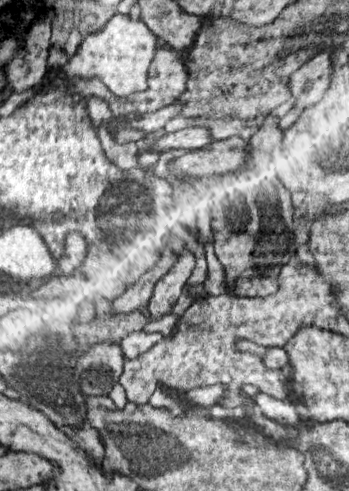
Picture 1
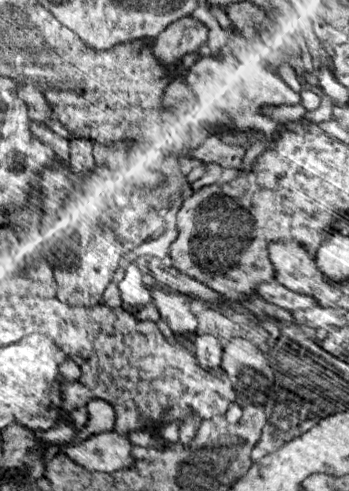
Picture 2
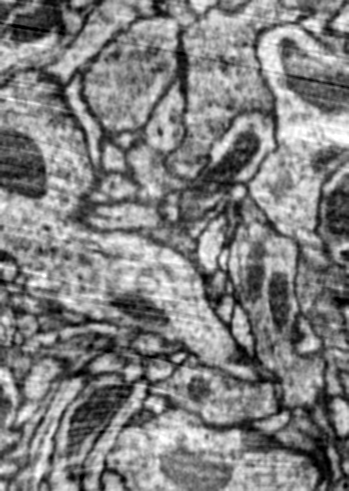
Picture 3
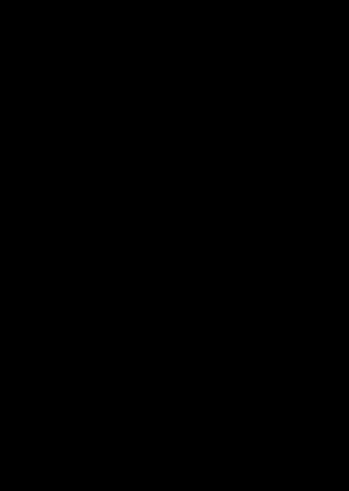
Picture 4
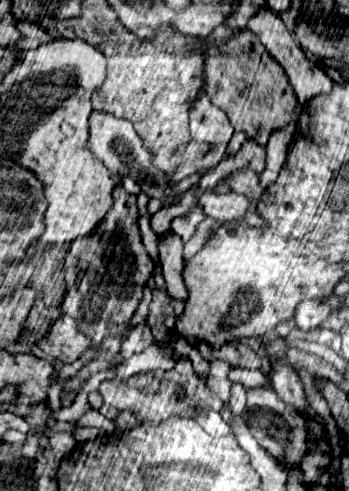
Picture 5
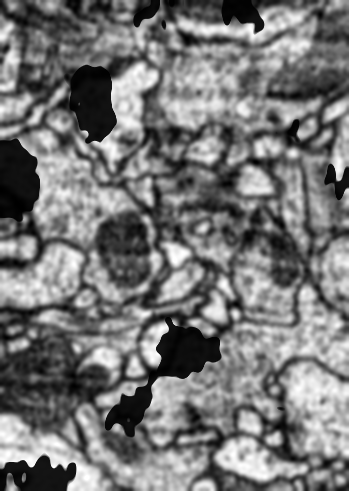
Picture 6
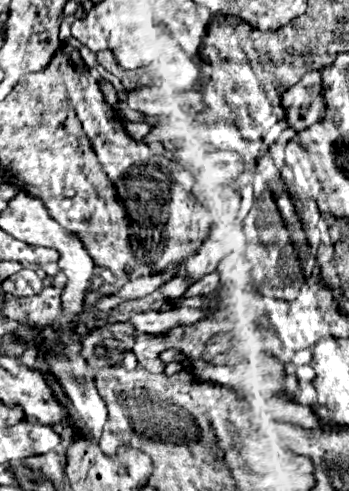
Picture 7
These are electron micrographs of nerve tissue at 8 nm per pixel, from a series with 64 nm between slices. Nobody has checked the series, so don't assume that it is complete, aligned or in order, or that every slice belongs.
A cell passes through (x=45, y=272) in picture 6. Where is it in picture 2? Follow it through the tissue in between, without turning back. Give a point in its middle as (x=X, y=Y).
(x=298, y=274)

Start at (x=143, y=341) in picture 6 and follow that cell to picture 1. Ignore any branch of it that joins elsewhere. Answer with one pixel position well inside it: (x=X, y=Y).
(x=164, y=295)

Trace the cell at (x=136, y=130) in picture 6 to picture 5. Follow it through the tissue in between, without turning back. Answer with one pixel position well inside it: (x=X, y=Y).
(x=273, y=34)

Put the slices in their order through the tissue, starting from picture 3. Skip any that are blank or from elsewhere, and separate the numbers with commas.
3, 5, 7, 1, 2, 6

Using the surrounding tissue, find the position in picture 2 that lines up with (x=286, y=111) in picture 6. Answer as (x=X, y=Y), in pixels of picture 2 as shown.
(x=65, y=103)

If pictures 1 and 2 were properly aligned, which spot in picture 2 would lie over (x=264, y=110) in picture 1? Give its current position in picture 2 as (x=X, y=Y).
(x=87, y=140)

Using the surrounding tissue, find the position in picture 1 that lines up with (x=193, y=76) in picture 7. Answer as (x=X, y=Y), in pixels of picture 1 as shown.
(x=185, y=78)

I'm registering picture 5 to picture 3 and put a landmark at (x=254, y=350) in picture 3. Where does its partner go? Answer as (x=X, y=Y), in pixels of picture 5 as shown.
(x=125, y=354)

